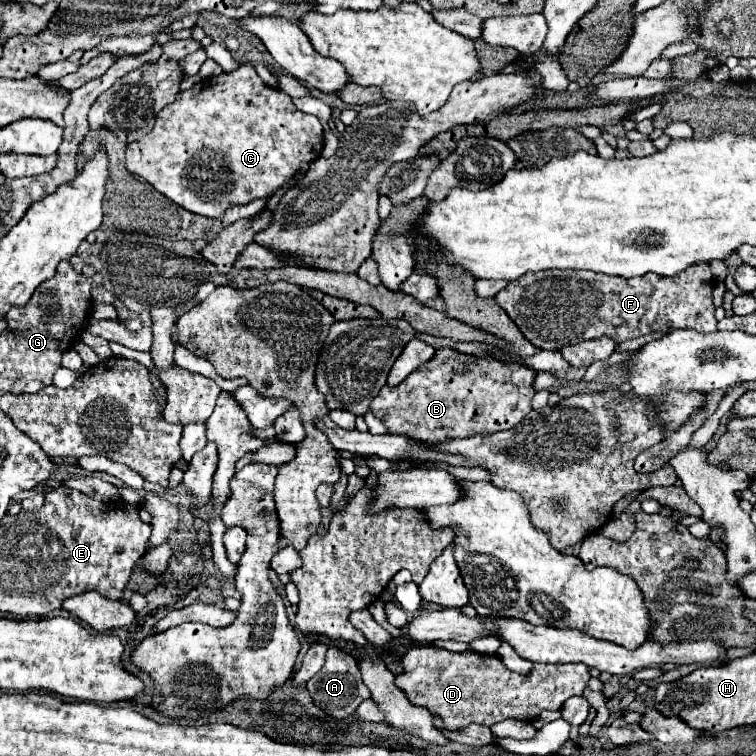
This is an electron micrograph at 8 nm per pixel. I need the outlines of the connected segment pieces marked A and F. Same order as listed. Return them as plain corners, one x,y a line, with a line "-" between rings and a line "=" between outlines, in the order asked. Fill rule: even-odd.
329,648
327,656
325,656
325,664
323,668
307,682
307,690
313,698
313,702
327,712
333,718
347,718
355,712
355,708
369,698
371,694
367,692
367,686
361,680
361,670
359,670
359,662
351,656
341,652
339,648
=
697,262
687,266
677,276
655,276
647,274
641,278
625,280
621,276
597,276
589,270
543,270
535,274
525,274
503,288
495,302
507,312
507,316
517,324
523,336
543,350
559,350
569,344
579,344
585,340
609,336
615,342
633,340
653,332
669,332
675,328
689,328
697,332
715,332
715,306
713,306
713,274
707,262

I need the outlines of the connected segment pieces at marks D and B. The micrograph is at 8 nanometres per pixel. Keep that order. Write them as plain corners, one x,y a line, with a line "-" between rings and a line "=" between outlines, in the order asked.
419,646
411,648
403,658
401,658
403,672
395,676
395,686
405,692
405,696
417,704
429,708
435,716
439,716
445,724
447,730
455,732
461,730
469,724
481,724
481,726
493,726
501,720
515,718
515,720
525,720
533,722
539,718
543,710
559,710
563,702
571,696
581,696
583,690
587,688
589,680
589,668
585,664
545,664
545,662
535,662
533,670
529,674
517,674
505,668
501,658
495,654
479,654
479,652
449,652
443,648
433,648
433,646
=
439,348
431,360
421,364
415,372
411,372
403,384
385,386
371,402
371,412
383,420
391,434
405,434
417,440
427,442
443,442
455,438
469,438
475,434
493,434
499,430
509,430
517,426
533,408
531,400
535,396
533,388
535,372
515,364
501,362
497,358
479,358
475,354
461,354
451,348

